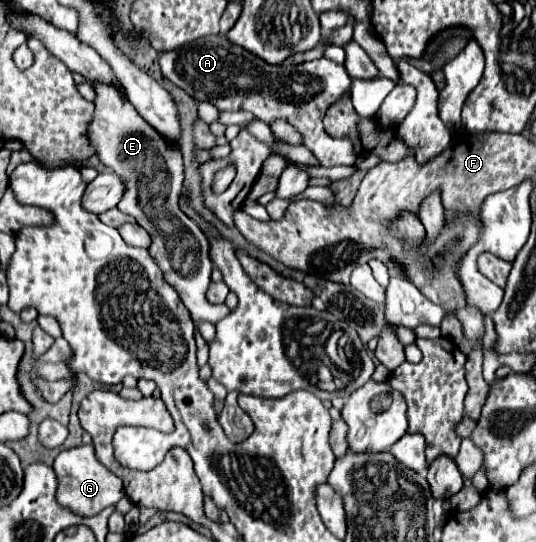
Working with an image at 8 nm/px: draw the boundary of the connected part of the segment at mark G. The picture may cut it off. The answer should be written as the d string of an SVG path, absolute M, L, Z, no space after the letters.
M82 445L82 447L62 451L54 461L54 473L58 479L56 501L62 507L74 511L76 515L82 515L82 517L96 515L108 505L114 505L118 499L124 497L122 481L114 473L110 473L102 463L98 463L92 445Z

